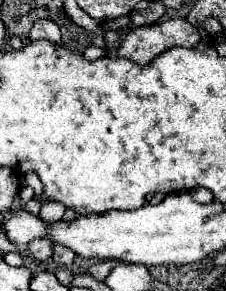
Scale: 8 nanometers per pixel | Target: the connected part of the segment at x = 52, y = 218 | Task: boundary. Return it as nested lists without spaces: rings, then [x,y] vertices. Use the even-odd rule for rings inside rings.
[[[44,202],[42,210],[40,210],[40,217],[45,222],[56,222],[63,218],[66,208],[58,202]]]

